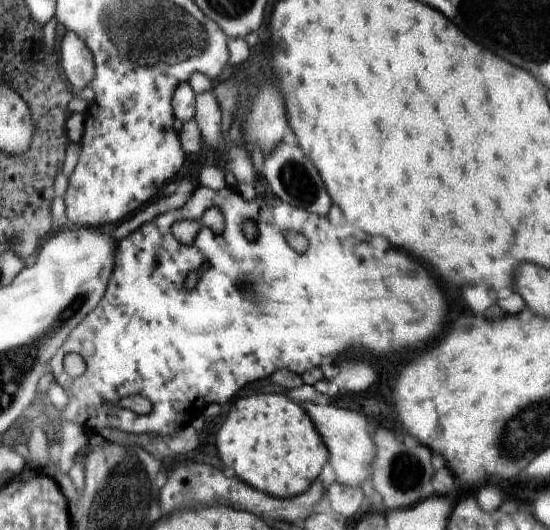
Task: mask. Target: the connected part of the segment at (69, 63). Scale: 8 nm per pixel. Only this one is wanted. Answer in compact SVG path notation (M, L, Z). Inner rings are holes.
M67 31L60 45L60 55L66 77L70 79L75 91L91 87L95 78L95 63L91 49L84 40L74 32Z

